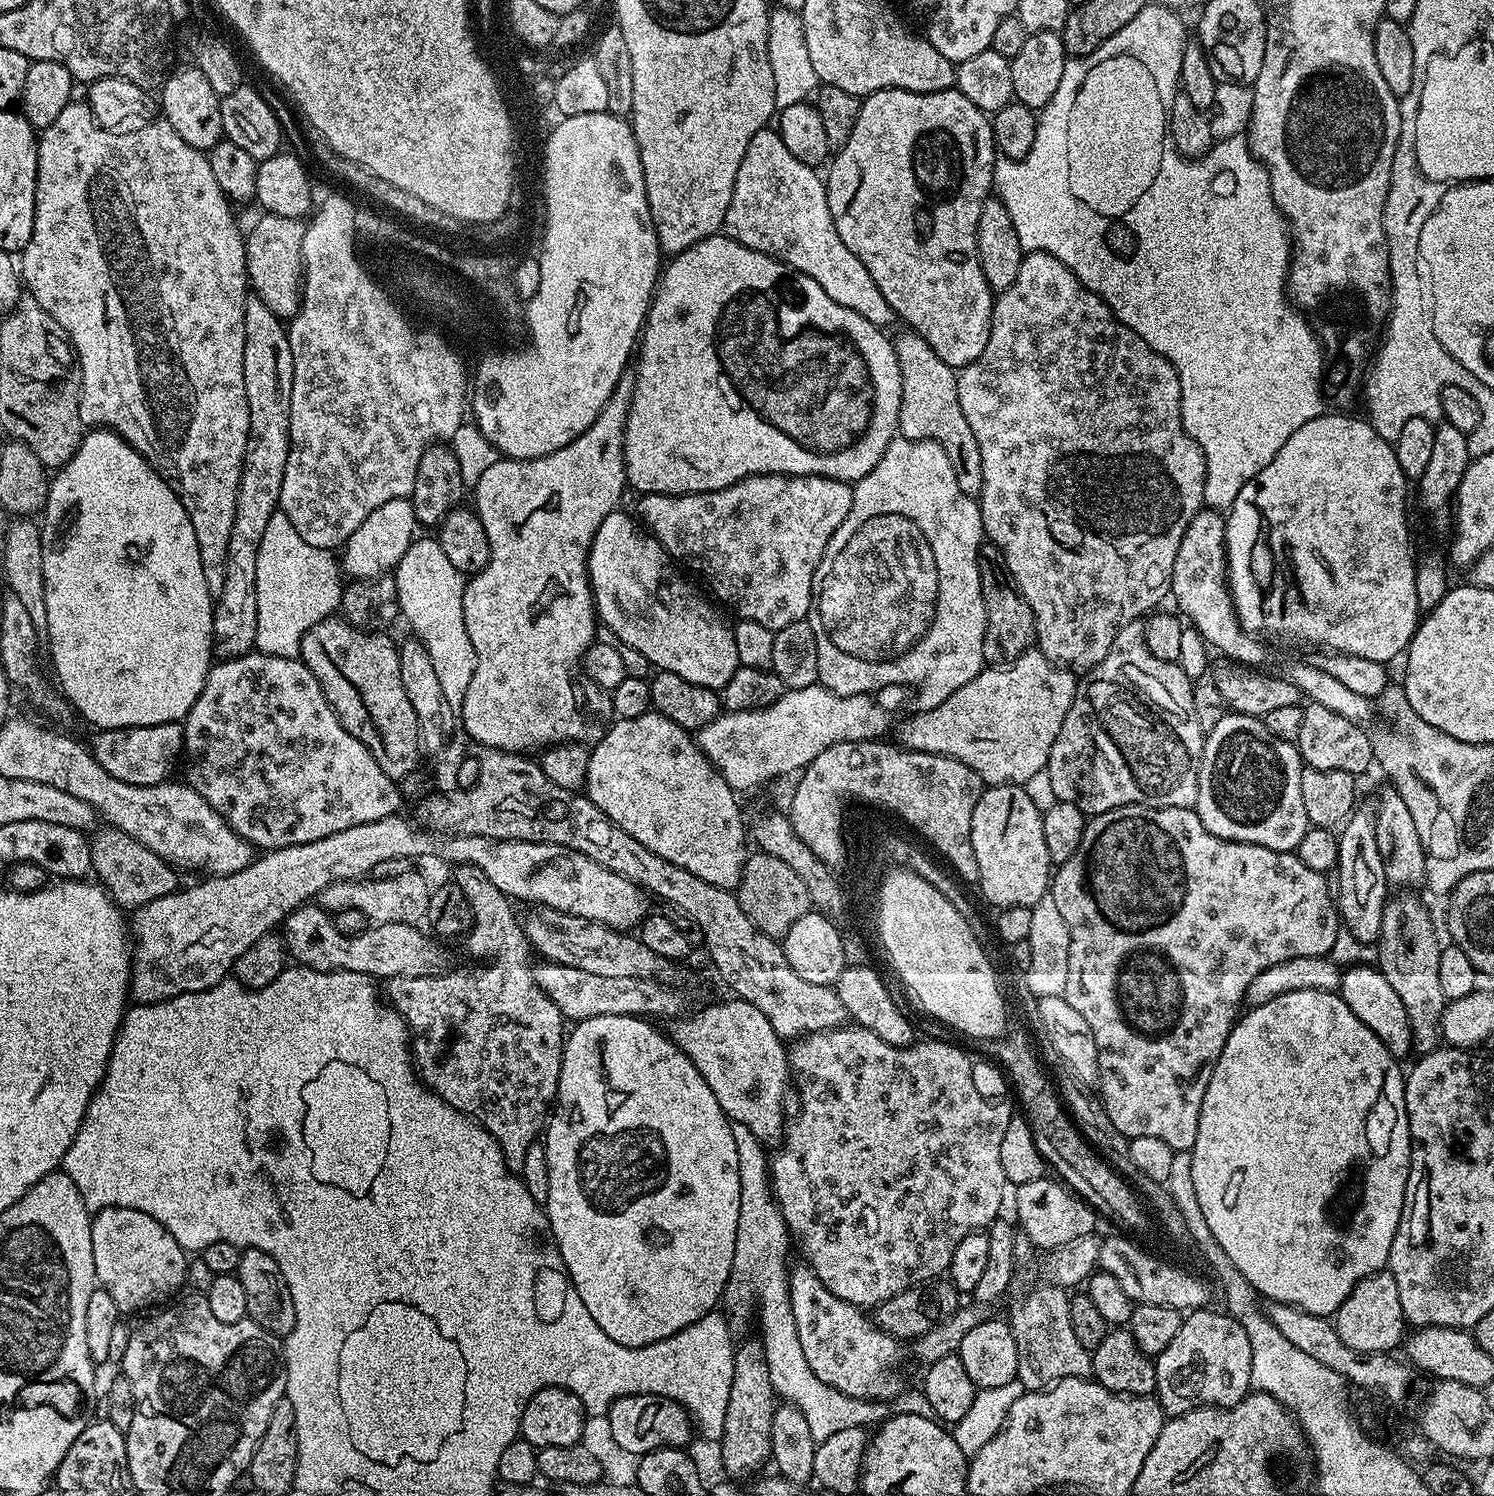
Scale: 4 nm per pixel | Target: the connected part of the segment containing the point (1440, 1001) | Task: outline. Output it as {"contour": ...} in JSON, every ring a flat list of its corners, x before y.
{"contour":[[1400,894,1400,897,1389,899,1384,905,1382,914,1382,930,1378,941,1380,973,1390,982,1390,987,1402,998,1402,1006,1406,1006,1406,1018,1410,1018,1412,1027,1412,1047,1417,1053,1433,1052,1435,1048,1441,1047,1442,1037,1440,1022,1443,1018,1446,1001,1442,994,1442,985,1438,978,1438,958,1442,940,1436,937,1436,924,1428,913,1424,904,1419,904,1412,894]]}

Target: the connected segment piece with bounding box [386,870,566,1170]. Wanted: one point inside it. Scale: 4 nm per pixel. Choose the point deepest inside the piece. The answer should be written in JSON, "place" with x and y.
{"place":[489,1042]}

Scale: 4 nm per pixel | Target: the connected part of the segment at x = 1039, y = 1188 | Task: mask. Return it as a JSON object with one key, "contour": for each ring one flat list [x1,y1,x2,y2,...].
{"contour":[[1045,1178,1038,1182,1026,1182,1015,1185,1016,1216,1020,1219,1018,1228,1027,1236,1033,1249,1051,1250,1071,1242,1073,1238,1091,1236,1097,1231,1096,1216,1093,1206,1076,1195,1071,1188,1059,1179]]}

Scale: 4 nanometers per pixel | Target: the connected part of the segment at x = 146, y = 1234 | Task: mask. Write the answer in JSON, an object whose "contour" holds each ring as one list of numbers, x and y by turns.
{"contour":[[103,1208,95,1213,92,1245,96,1283,114,1298,114,1306,118,1306,122,1314,143,1313,175,1297,175,1292,185,1287,189,1257,184,1248,174,1242,174,1234,170,1234,162,1222,150,1218,150,1214,142,1214,142,1210]]}

